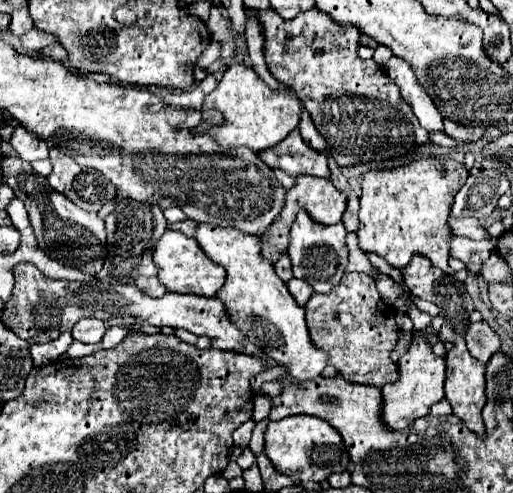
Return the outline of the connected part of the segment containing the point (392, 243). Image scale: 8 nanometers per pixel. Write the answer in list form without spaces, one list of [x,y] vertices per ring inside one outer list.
[[[420,157],[416,163],[408,163],[404,167],[372,169],[364,173],[362,195],[360,195],[360,229],[358,229],[360,249],[378,253],[396,269],[402,269],[404,265],[408,265],[414,253],[422,253],[442,271],[456,275],[460,281],[466,281],[466,273],[454,273],[448,267],[448,255],[450,255],[448,239],[452,237],[452,229],[448,227],[448,209],[450,209],[454,195],[466,183],[468,175],[470,173],[464,163],[456,163],[454,167],[442,167],[436,157]]]

